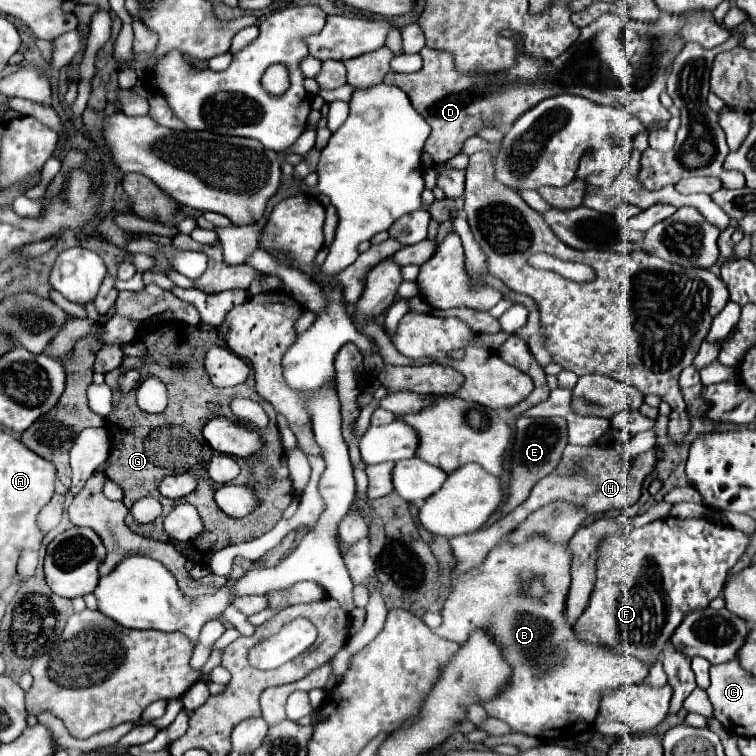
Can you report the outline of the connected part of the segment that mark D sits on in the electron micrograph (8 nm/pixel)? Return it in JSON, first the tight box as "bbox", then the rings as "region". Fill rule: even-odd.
{"bbox":[384,13,684,165],"region":[[[608,13],[586,25],[580,39],[552,61],[520,51],[510,69],[496,73],[462,73],[456,69],[454,57],[448,51],[424,47],[420,51],[424,61],[420,71],[410,75],[390,71],[384,83],[396,85],[408,93],[414,109],[432,127],[424,151],[432,155],[436,165],[458,155],[464,141],[478,135],[484,127],[512,125],[540,101],[564,93],[586,97],[598,105],[626,107],[646,127],[654,123],[664,125],[670,121],[670,113],[660,105],[658,97],[666,87],[666,67],[672,65],[676,51],[684,47],[684,41],[676,37],[678,29],[680,19],[668,13],[660,13],[656,25],[644,25]]]}

